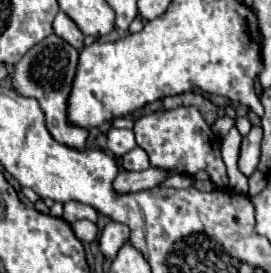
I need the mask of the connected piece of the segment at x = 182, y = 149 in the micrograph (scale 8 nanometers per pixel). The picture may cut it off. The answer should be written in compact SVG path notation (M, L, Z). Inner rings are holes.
M176 107L172 111L144 115L134 121L132 131L136 135L136 143L148 153L152 167L174 169L176 173L190 177L198 171L206 171L216 187L228 185L226 165L220 157L220 137L212 133L196 107Z

